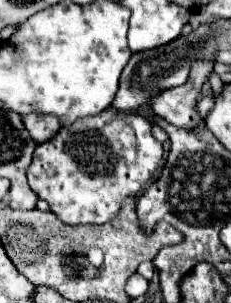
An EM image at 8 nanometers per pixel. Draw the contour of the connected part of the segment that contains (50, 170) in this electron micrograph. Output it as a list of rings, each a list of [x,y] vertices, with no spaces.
[[[104,110],[94,118],[82,118],[74,122],[74,126],[62,126],[50,142],[38,144],[28,168],[28,184],[38,198],[50,204],[52,212],[64,224],[106,224],[118,214],[126,198],[138,196],[146,188],[148,180],[158,170],[162,156],[164,148],[152,136],[152,124],[144,116]]]

